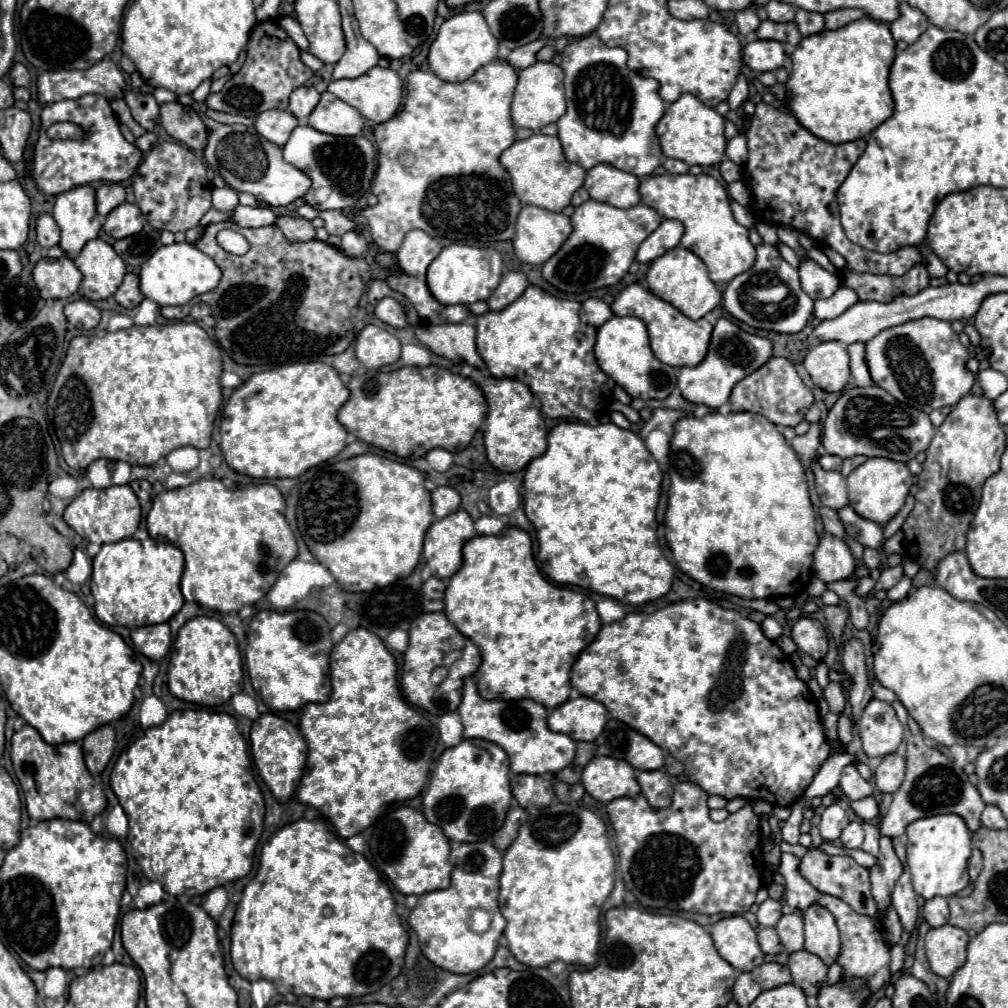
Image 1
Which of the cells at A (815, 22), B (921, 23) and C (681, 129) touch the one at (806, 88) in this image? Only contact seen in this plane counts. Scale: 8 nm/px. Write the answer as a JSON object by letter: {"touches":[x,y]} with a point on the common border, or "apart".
{"A":{"touches":[813,34]},"B":{"touches":[891,32]},"C":"apart"}

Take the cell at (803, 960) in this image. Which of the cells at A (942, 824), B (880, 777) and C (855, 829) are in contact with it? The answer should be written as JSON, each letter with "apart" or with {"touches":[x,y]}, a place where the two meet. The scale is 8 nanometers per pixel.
{"A":"apart","B":"apart","C":"apart"}

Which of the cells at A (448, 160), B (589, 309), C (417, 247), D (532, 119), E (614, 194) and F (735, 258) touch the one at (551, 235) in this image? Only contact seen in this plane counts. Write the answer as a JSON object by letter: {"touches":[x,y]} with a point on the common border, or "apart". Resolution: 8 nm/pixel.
{"A":{"touches":[515,222]},"B":"apart","C":"apart","D":"apart","E":"apart","F":"apart"}

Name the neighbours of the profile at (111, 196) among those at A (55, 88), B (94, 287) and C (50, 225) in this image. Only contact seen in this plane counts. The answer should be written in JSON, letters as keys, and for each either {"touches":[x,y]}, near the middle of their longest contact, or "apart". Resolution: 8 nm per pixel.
{"A":"apart","B":"apart","C":"apart"}

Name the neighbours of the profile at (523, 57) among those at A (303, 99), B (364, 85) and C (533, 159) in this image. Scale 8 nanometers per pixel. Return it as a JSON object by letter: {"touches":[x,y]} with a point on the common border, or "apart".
{"A":"apart","B":"apart","C":"apart"}

